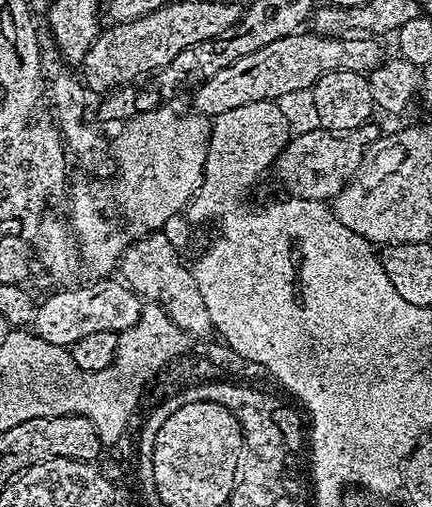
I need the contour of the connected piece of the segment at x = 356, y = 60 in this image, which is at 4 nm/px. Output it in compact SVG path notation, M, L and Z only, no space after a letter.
M300 30L294 36L277 38L277 42L269 42L269 46L261 46L261 50L253 50L253 54L245 54L245 58L237 58L237 62L225 66L225 70L217 70L217 74L206 77L198 85L198 107L214 118L237 106L249 106L262 100L278 101L279 96L291 96L294 92L306 93L330 72L370 73L382 59L376 39L338 40L335 36L308 32Z

